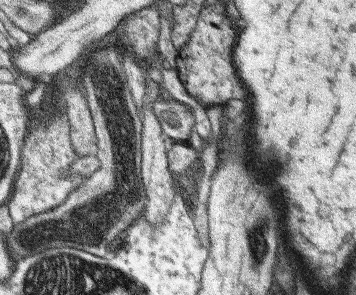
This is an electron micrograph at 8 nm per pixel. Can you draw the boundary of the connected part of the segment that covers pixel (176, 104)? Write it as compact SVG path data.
M172 99L169 102L160 102L158 100L156 112L166 128L166 134L170 134L172 138L178 138L178 142L186 143L192 136L192 132L197 130L194 110L182 101Z

